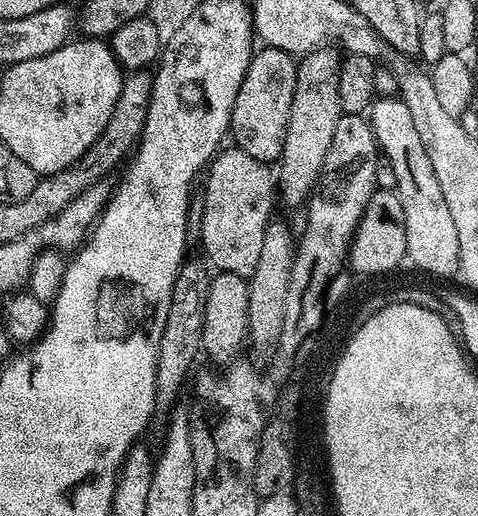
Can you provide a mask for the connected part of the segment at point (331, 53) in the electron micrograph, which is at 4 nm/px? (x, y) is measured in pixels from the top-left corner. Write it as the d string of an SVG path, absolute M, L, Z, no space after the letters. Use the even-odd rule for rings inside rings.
M325 46L299 57L296 65L290 122L286 126L286 138L278 161L278 196L292 208L299 204L301 207L316 187L322 162L326 162L326 150L330 150L330 141L334 139L334 130L338 127L338 118L342 115L338 98L341 59L341 53L335 47Z

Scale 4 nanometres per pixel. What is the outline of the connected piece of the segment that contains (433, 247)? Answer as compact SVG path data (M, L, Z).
M392 94L373 99L370 123L372 133L376 136L377 149L394 170L394 190L402 202L402 214L406 214L407 259L413 260L422 271L429 272L432 276L455 277L460 271L458 229L455 228L454 217L446 206L442 186L438 186L434 166L430 166L430 158L426 155L422 141L418 139L418 129L410 118L410 110L406 110L406 102Z

